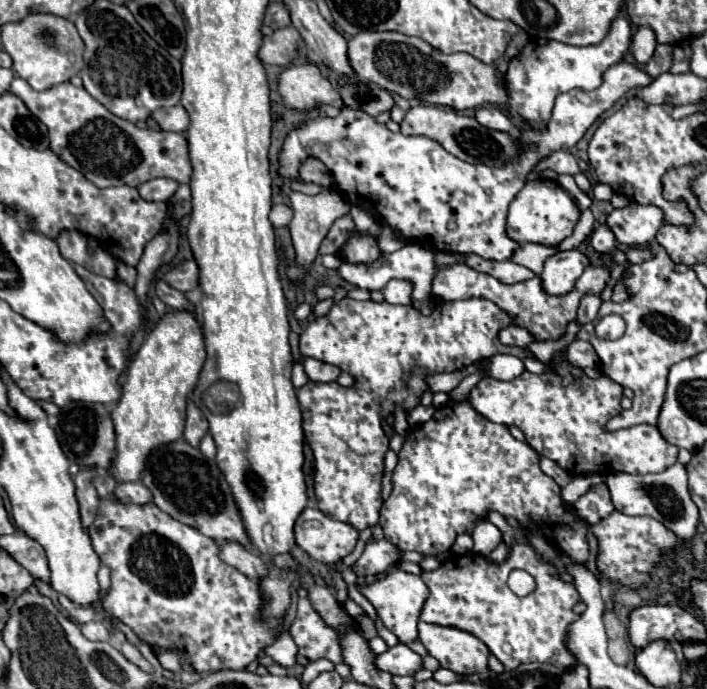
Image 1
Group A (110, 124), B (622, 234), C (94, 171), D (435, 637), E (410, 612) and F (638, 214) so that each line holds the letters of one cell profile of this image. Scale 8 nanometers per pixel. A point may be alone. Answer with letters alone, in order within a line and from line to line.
A C
B F
D
E

